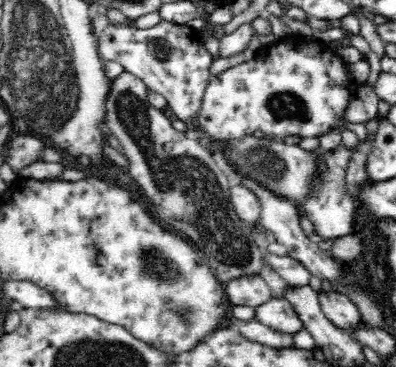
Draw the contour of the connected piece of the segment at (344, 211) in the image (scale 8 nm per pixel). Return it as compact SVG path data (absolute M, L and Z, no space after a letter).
M340 146L336 151L325 154L318 186L302 207L302 213L310 220L315 233L322 240L334 241L336 238L353 234L352 223L355 219L357 203L350 193L350 187L345 182L346 165L349 163L349 156L352 156L352 152L354 148L348 151Z

